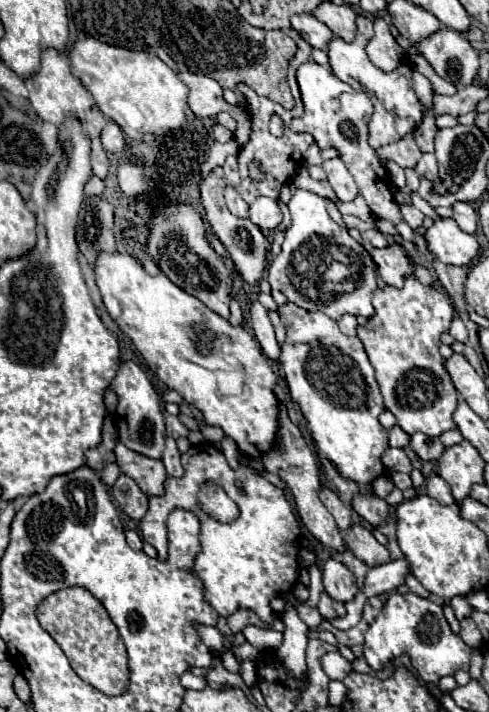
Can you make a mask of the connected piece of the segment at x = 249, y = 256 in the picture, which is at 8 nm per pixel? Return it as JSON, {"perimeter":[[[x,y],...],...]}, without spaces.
{"perimeter":[[[214,168],[214,172],[202,180],[200,184],[200,194],[202,194],[202,206],[206,210],[206,220],[210,222],[214,234],[220,238],[220,242],[226,246],[236,270],[240,272],[242,280],[246,284],[254,284],[262,278],[264,274],[264,266],[266,266],[266,248],[268,248],[268,240],[264,238],[264,234],[260,232],[260,228],[256,224],[252,224],[250,220],[244,220],[244,218],[236,218],[230,214],[230,210],[226,208],[226,202],[224,202],[224,192],[226,188],[226,180],[224,180],[224,172],[222,168]]]}

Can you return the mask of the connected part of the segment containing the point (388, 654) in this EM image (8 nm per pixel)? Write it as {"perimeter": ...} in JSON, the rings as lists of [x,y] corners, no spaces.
{"perimeter":[[[392,592],[380,612],[380,620],[374,620],[366,632],[364,660],[374,672],[380,672],[404,654],[410,658],[412,670],[422,682],[438,682],[442,676],[454,676],[456,670],[468,672],[472,656],[464,640],[450,630],[442,608],[436,602],[424,600],[412,592],[404,596]]]}

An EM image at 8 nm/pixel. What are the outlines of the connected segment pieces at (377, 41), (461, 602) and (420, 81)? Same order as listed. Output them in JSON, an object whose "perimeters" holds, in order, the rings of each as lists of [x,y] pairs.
{"perimeters":[[[[382,18],[374,20],[374,38],[368,44],[368,56],[372,64],[382,68],[384,72],[392,72],[398,64],[406,62],[406,52],[396,44],[394,36],[388,30],[388,24]]],[[[462,596],[452,598],[450,600],[450,606],[452,606],[452,610],[454,610],[454,614],[456,614],[458,620],[464,620],[464,618],[468,618],[472,614],[472,608],[468,606],[468,602]]],[[[413,73],[412,79],[415,84],[413,88],[416,94],[418,94],[418,100],[422,102],[422,110],[426,112],[428,106],[430,106],[430,102],[432,102],[432,84],[420,73]]]]}

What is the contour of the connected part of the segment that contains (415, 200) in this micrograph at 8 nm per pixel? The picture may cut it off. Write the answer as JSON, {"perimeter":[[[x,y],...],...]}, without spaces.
{"perimeter":[[[410,192],[410,200],[412,200],[412,204],[414,204],[414,206],[416,206],[418,210],[422,210],[422,212],[424,212],[426,216],[430,216],[432,220],[438,220],[438,216],[436,216],[436,212],[432,210],[432,206],[430,206],[430,204],[428,204],[426,200],[422,200],[422,198],[420,198],[420,196],[416,194],[416,192],[414,192],[414,194]]]}

